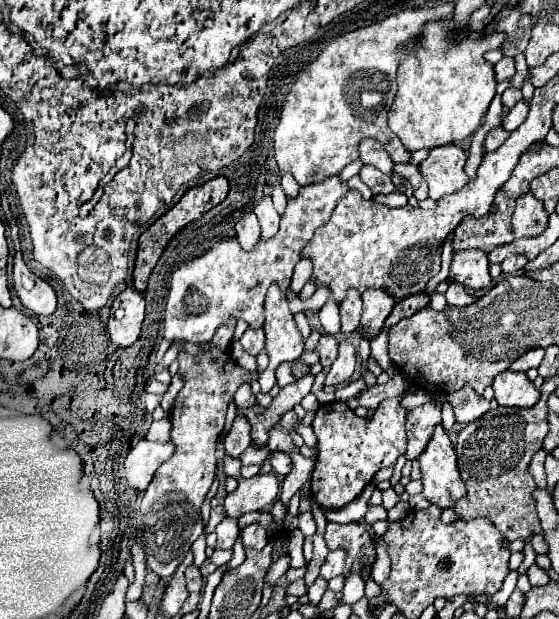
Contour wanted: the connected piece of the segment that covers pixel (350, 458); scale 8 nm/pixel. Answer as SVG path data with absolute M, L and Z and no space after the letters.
M402 396L384 400L384 404L374 412L372 422L356 416L346 402L332 402L318 408L312 428L318 436L318 456L316 468L312 472L312 498L324 510L338 510L350 504L364 486L368 486L374 474L382 466L394 466L398 456L406 452L406 414L408 410L400 404Z

